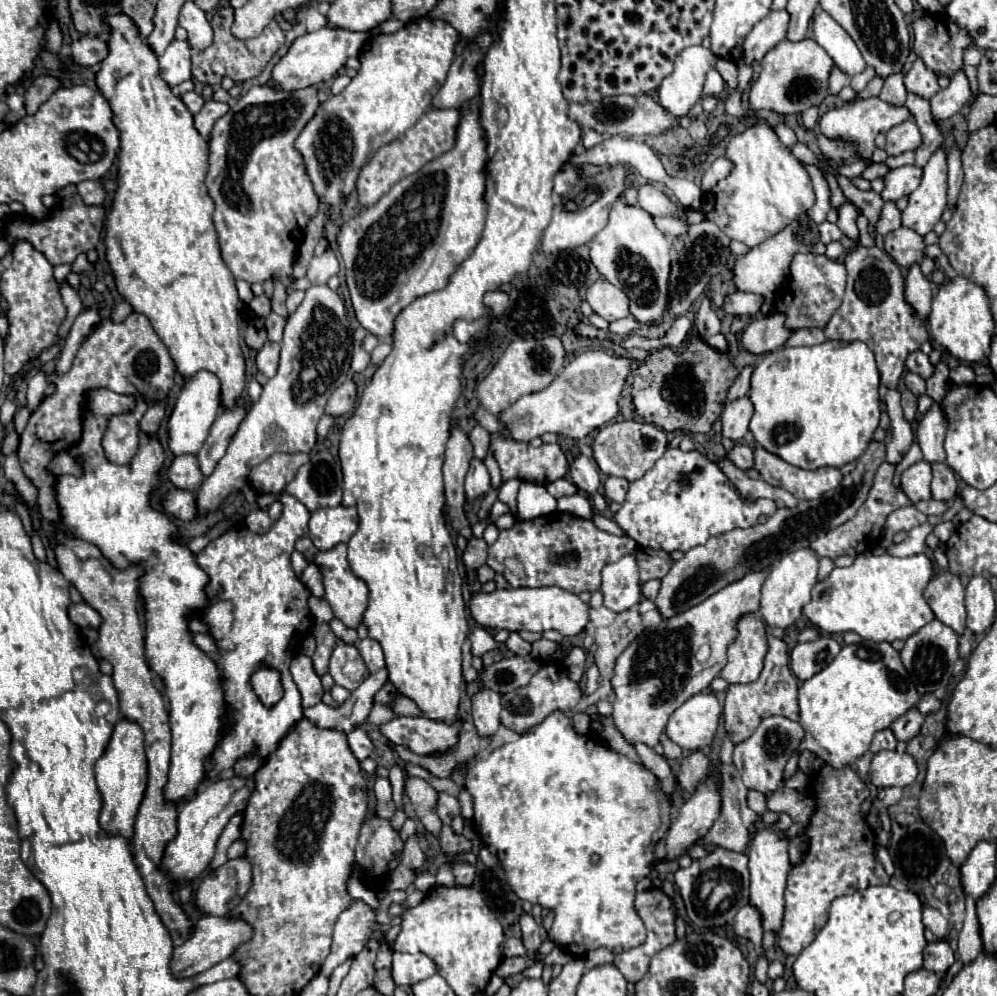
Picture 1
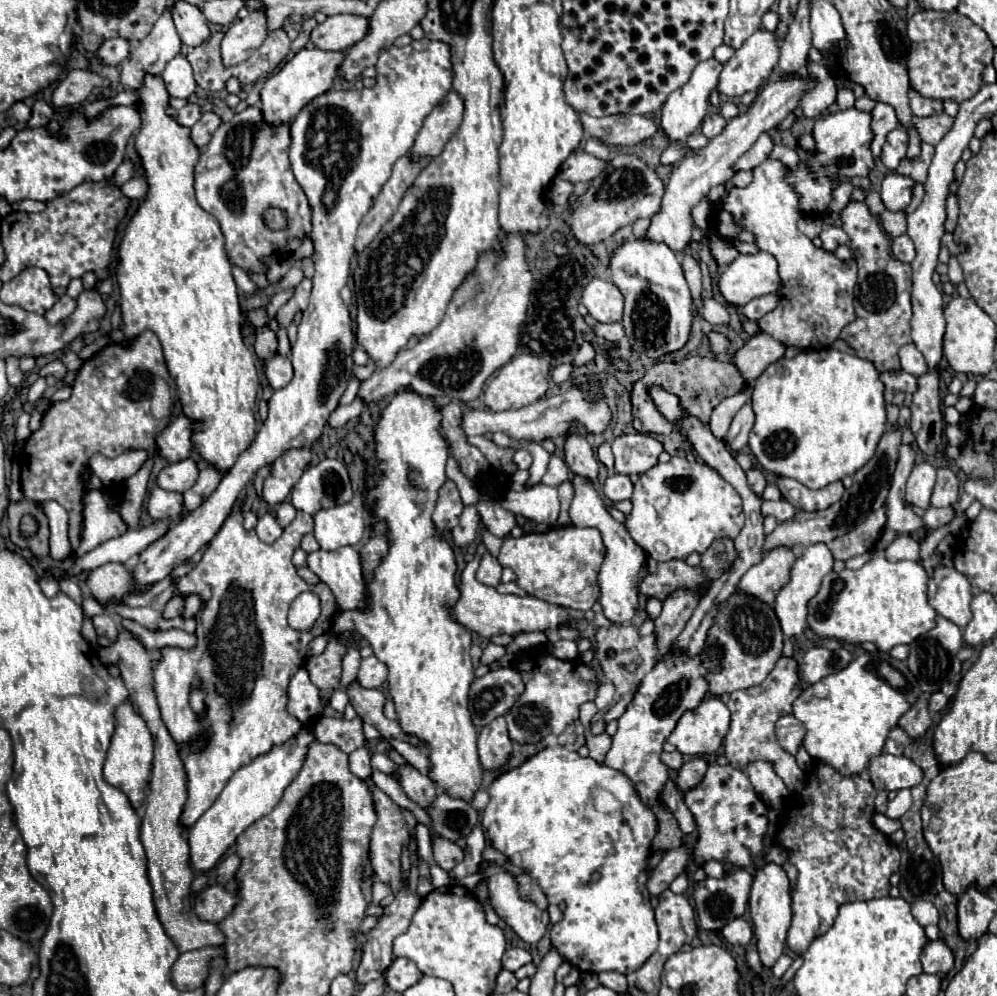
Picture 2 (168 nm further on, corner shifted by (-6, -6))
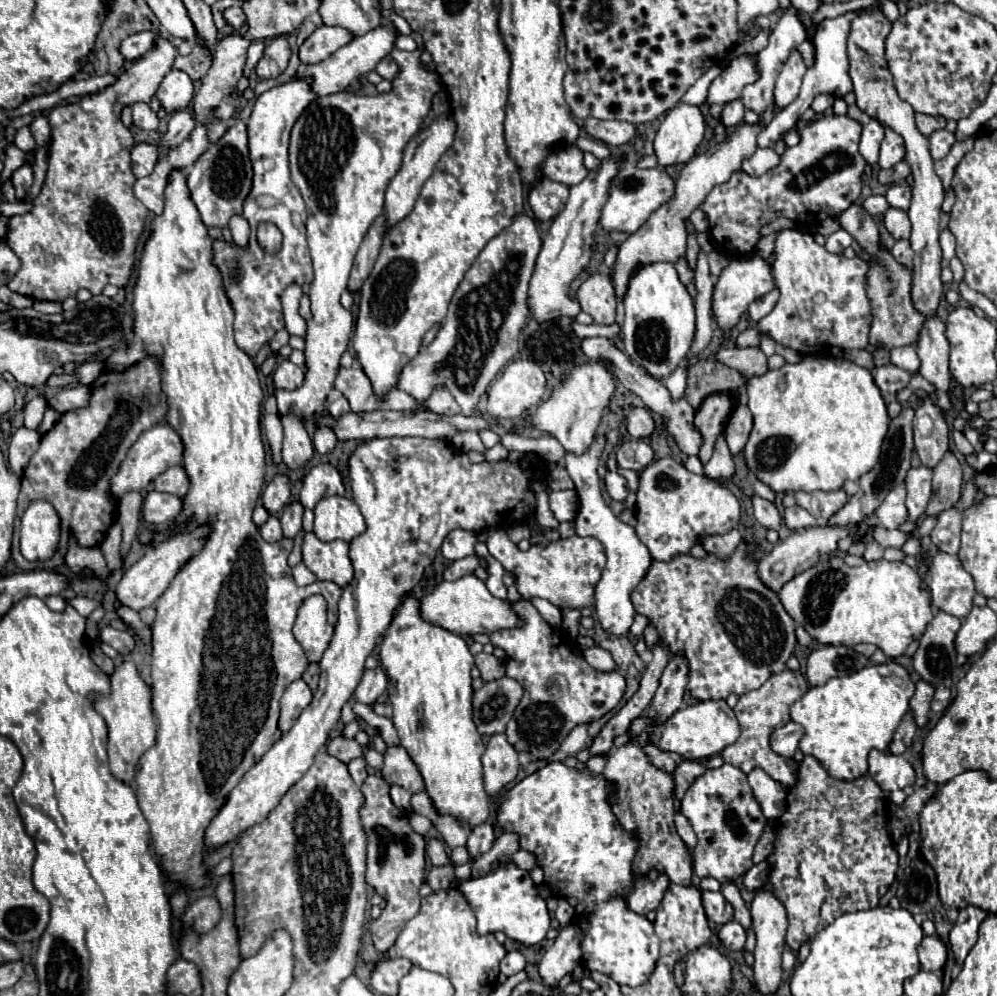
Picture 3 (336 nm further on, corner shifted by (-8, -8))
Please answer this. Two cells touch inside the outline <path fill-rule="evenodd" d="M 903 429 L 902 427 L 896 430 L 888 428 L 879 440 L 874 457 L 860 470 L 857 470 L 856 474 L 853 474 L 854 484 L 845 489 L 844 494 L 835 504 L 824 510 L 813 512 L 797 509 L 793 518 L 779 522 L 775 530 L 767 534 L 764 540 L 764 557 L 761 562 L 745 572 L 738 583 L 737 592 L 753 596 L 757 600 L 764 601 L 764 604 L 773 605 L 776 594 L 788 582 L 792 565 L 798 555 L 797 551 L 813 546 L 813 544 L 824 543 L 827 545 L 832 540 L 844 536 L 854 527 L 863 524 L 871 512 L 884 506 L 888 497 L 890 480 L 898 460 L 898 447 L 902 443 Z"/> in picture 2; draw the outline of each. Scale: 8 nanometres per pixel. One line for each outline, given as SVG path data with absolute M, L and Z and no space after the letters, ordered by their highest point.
M888 428L879 440L874 457L864 464L856 474L853 474L853 483L850 488L845 489L840 500L828 506L824 510L808 512L797 509L795 516L785 522L779 522L770 534L767 534L763 553L770 552L773 548L790 548L800 551L813 546L813 544L827 543L832 540L844 536L854 527L858 527L864 523L864 520L871 512L880 509L885 505L888 491L890 488L890 480L895 471L898 460L898 447L902 443L902 432L904 428L893 430Z
M773 548L764 553L761 562L745 572L737 586L737 592L755 597L764 601L764 604L773 605L776 594L784 587L789 578L798 552L790 548Z

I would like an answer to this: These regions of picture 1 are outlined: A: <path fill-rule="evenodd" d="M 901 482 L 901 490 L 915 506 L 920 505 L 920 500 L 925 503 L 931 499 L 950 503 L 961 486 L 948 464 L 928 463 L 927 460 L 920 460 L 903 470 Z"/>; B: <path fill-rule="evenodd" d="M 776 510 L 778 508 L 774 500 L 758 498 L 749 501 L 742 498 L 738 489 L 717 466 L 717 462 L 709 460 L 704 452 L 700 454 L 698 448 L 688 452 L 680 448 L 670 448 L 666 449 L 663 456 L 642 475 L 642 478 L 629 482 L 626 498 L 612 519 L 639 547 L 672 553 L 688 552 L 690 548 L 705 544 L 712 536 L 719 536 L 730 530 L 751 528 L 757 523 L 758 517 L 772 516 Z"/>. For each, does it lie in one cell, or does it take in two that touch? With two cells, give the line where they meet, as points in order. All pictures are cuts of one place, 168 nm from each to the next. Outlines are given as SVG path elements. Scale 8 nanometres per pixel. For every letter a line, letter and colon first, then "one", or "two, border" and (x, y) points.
A: two, border (931, 463), (930, 481), (931, 498)
B: one

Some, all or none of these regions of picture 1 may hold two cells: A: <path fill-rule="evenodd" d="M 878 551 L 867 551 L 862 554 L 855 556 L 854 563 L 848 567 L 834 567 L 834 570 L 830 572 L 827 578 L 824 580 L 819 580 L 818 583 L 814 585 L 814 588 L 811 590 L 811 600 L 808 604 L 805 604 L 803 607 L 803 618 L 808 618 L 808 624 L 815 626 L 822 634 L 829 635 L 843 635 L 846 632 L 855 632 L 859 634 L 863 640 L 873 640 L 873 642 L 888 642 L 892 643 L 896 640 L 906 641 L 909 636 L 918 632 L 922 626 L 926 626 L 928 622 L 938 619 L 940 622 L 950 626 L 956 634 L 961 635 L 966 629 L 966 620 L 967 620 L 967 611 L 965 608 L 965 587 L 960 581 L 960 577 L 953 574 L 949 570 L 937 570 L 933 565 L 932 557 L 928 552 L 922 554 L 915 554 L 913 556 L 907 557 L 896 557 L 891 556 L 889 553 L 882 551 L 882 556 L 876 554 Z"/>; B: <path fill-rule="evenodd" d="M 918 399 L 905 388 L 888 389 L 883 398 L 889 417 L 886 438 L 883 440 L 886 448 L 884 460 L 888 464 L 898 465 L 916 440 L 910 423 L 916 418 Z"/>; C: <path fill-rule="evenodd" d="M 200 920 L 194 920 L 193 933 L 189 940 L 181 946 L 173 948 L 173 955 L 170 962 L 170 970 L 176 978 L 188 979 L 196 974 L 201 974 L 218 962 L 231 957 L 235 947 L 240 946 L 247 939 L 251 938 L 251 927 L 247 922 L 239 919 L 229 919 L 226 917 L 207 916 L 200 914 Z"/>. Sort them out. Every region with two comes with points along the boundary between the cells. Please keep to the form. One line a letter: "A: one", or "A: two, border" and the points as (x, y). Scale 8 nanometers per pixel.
A: two, border (936, 569), (934, 575), (923, 589), (923, 597), (935, 618)
B: two, border (901, 390), (900, 406), (903, 417), (909, 423)
C: one

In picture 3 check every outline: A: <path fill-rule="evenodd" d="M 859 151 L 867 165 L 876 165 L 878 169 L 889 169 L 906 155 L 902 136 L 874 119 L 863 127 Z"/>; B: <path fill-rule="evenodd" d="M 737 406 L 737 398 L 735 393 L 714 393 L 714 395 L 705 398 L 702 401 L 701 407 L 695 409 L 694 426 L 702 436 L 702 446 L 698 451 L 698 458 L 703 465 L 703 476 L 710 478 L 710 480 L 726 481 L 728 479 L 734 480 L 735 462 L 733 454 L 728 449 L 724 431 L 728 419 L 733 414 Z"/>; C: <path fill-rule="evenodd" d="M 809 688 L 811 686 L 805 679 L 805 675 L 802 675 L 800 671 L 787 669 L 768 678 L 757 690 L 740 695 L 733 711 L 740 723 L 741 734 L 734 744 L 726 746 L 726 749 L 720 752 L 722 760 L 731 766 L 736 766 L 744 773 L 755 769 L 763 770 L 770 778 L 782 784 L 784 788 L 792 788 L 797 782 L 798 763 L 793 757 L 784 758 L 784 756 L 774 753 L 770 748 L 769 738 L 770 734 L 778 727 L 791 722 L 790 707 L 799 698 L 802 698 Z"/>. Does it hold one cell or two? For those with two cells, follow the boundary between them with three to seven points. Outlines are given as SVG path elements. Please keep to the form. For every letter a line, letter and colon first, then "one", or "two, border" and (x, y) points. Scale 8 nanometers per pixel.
A: two, border (885, 127), (880, 143), (877, 165)
B: two, border (723, 434), (714, 442), (712, 453), (705, 464)
C: one

